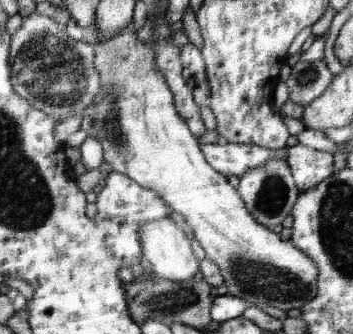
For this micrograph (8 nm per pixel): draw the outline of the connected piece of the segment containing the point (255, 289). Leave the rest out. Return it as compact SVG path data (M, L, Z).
M93 21L93 24L89 24L89 26L84 28L84 31L83 40L85 43L91 43L91 45L93 45L94 69L97 69L101 83L99 94L101 97L98 96L98 98L85 109L85 115L94 120L92 128L95 130L97 140L102 145L104 163L111 165L111 170L123 173L123 175L126 175L129 179L137 182L142 187L150 188L152 191L157 192L158 195L166 201L166 204L173 208L173 212L179 212L186 218L187 223L191 226L192 235L196 237L201 247L205 250L206 257L219 266L221 275L224 277L224 284L228 287L229 294L243 297L245 301L251 304L267 304L282 309L285 312L290 309L301 309L307 305L307 302L316 301L320 273L318 265L315 264L315 261L312 260L306 252L296 244L291 243L291 240L284 241L281 239L279 233L275 233L273 229L259 222L255 215L245 207L245 201L242 200L241 193L238 192L238 189L235 189L235 187L231 185L222 172L215 171L215 168L206 159L198 139L194 137L194 133L190 131L189 125L178 113L177 105L174 101L174 93L171 92L170 85L167 84L164 74L157 68L156 51L151 48L151 42L149 42L149 40L145 41L145 39L139 39L139 37L137 37L139 28L133 24L133 21L131 21L131 24L129 24L127 28L123 28L119 34L115 34L115 36L111 36L111 38L107 40L101 40L101 42L99 42L99 30L97 30L95 21Z

